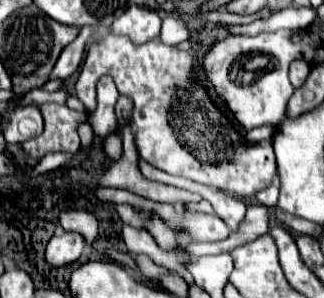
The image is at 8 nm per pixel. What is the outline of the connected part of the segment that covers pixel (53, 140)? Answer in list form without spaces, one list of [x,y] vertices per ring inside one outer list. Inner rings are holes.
[[[55,102],[41,104],[39,110],[45,120],[45,130],[39,138],[27,140],[21,144],[25,156],[39,158],[45,150],[47,152],[55,152],[55,150],[77,152],[79,150],[77,128],[79,128],[79,124],[87,122],[87,114],[69,110],[67,106],[55,104]]]

